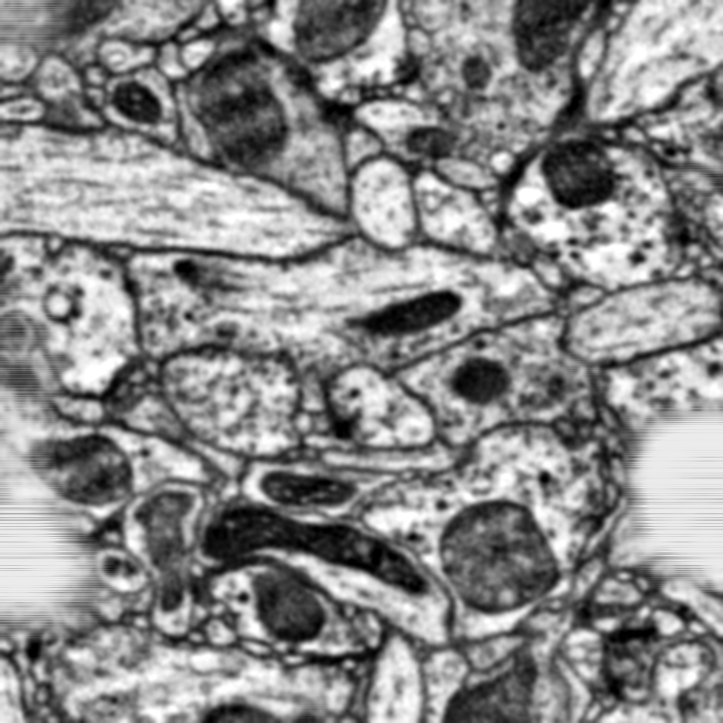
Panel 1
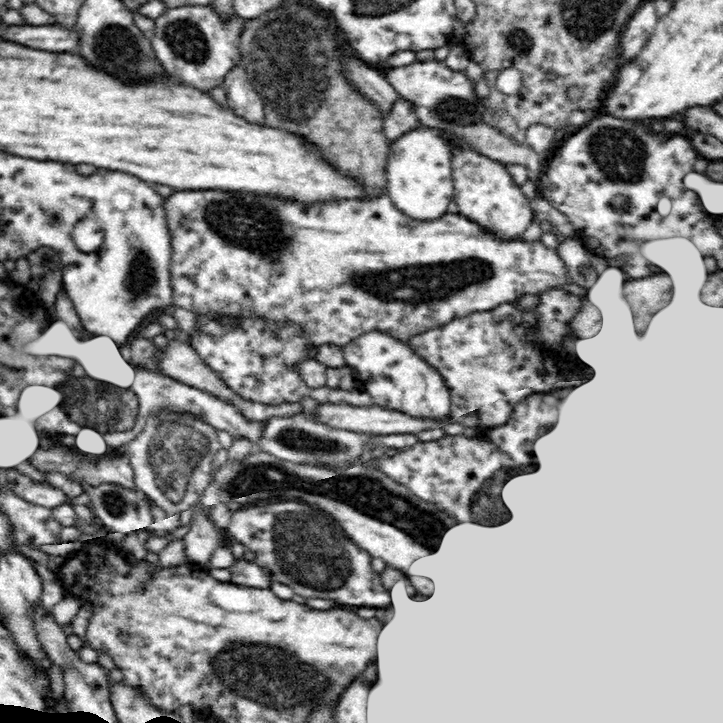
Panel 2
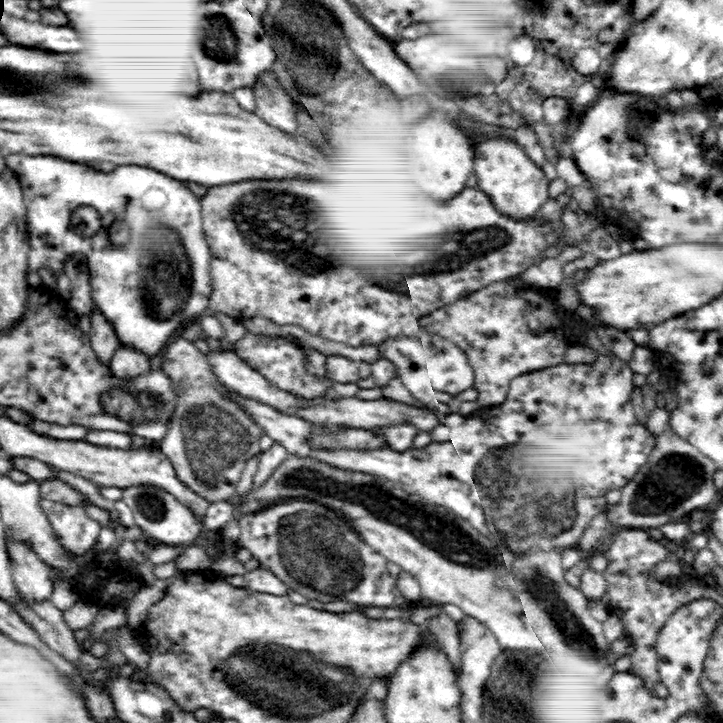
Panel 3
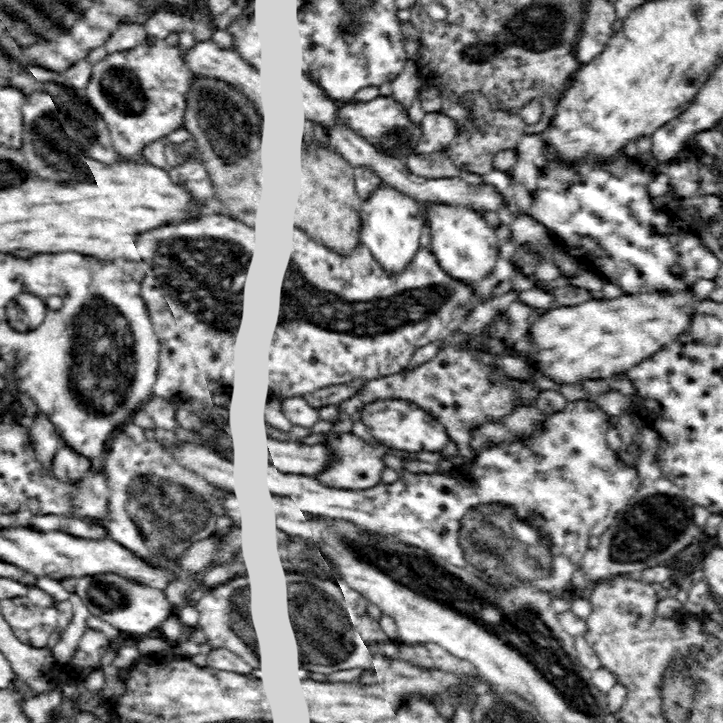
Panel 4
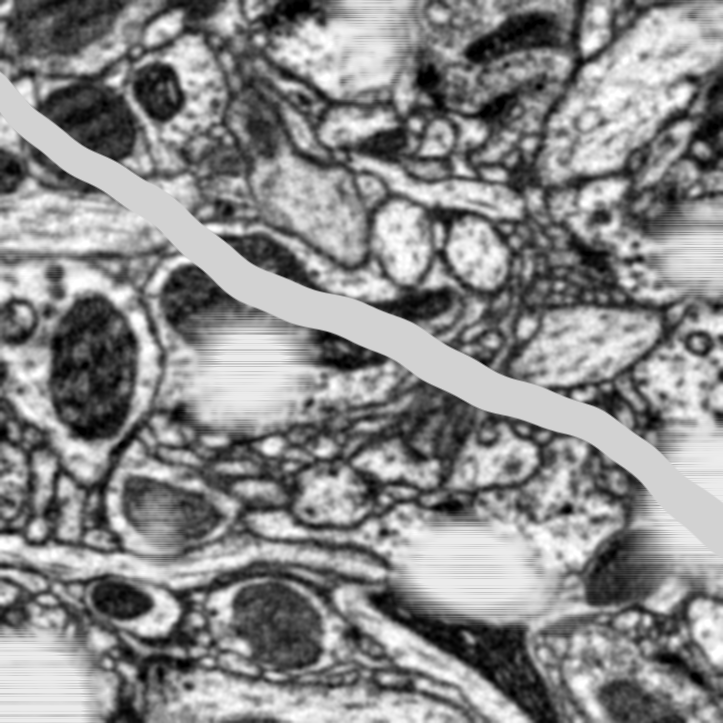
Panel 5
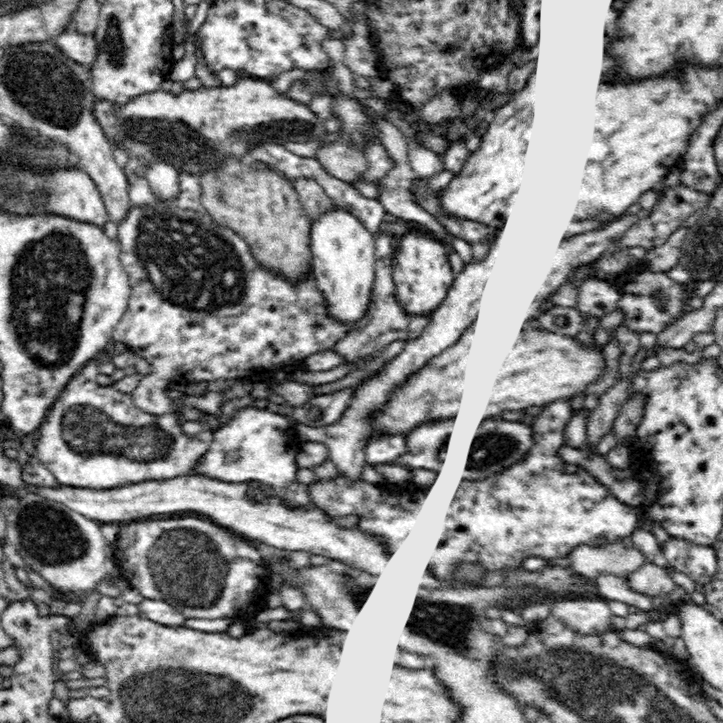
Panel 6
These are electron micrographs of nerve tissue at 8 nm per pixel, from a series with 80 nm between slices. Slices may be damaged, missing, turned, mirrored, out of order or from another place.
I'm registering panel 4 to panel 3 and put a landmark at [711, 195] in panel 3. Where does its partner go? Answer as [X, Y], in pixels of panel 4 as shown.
[675, 231]

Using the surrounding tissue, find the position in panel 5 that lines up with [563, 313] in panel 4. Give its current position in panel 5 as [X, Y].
[569, 311]

